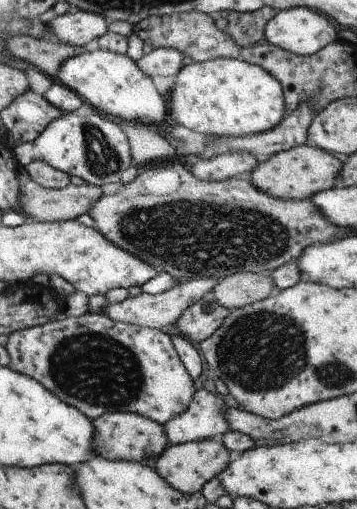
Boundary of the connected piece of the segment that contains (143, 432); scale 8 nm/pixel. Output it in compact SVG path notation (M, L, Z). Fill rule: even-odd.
M113 411L93 419L95 436L94 449L97 455L107 460L137 461L151 463L169 447L164 426L137 413Z

